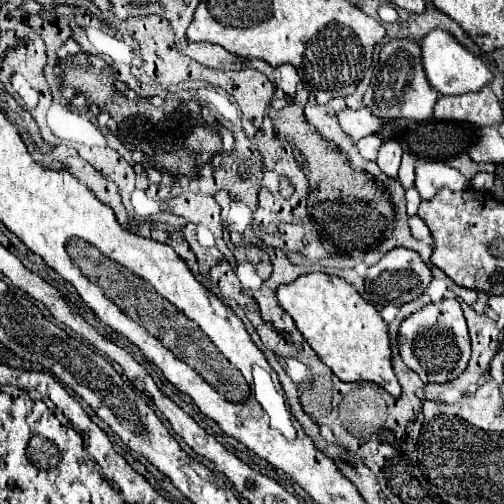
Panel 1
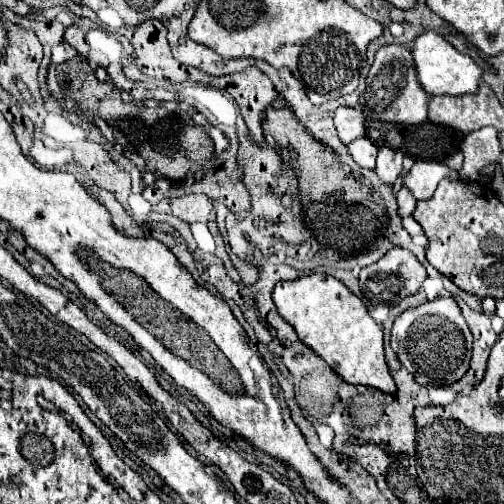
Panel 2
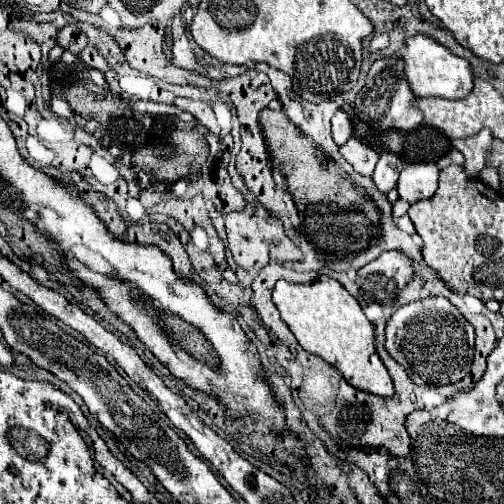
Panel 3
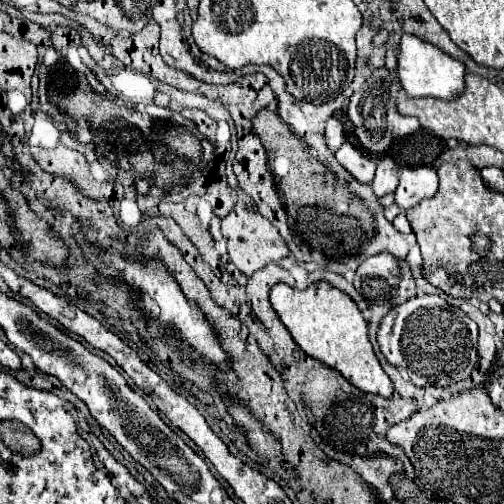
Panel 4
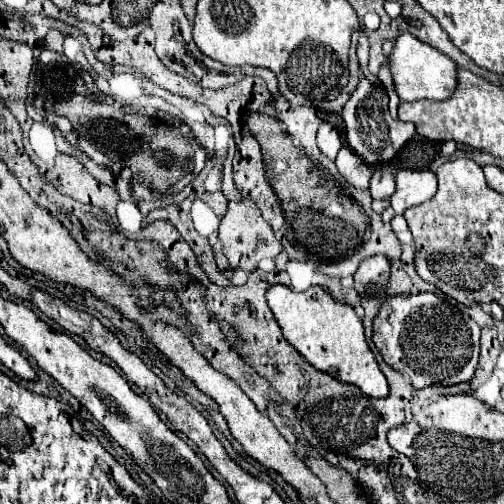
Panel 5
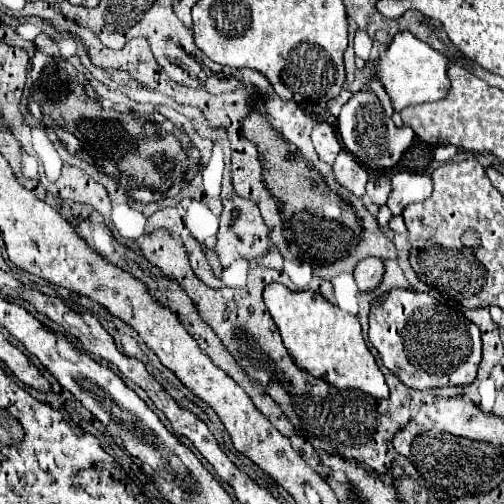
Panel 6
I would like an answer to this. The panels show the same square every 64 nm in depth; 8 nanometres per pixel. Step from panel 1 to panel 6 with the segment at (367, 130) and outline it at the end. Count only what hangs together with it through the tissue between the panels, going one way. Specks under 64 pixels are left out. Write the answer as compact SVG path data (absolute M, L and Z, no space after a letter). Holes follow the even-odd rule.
M326 122L316 124L316 128L310 134L310 140L314 144L314 150L316 150L318 158L326 164L334 164L334 160L336 160L338 152L342 150L342 146L340 146L334 130L330 128L330 124L326 124Z

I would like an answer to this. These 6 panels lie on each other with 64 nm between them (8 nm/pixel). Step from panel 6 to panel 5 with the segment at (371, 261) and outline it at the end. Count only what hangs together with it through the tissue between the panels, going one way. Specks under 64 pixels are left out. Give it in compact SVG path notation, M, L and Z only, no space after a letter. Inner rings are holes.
M370 256L360 262L354 274L354 288L362 298L378 296L388 286L390 262L386 256Z

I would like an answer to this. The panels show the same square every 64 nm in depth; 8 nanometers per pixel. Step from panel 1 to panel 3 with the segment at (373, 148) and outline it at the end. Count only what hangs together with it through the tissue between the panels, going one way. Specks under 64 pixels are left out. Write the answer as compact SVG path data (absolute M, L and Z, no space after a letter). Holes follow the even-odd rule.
M350 138L344 146L340 146L340 156L362 176L372 176L374 166L378 162L378 154L364 142Z

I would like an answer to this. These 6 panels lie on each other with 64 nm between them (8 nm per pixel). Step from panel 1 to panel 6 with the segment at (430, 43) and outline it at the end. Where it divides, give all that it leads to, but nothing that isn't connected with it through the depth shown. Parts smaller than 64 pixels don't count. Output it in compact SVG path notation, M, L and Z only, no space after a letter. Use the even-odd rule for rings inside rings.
M404 30L392 38L390 46L384 52L380 52L378 60L374 62L372 76L382 82L386 94L392 100L392 108L400 112L402 108L412 104L436 102L444 98L448 94L448 64L450 60L444 54L430 48L426 42L418 40L412 32Z

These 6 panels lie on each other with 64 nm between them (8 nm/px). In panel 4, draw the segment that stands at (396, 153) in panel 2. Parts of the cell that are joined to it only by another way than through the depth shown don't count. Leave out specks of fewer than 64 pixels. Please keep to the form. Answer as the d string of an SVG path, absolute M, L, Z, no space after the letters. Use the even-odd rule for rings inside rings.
M382 156L378 160L378 168L372 180L372 190L378 198L396 190L396 172L398 172L398 166L390 156Z

